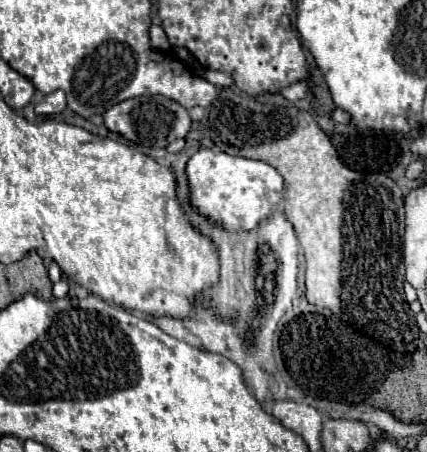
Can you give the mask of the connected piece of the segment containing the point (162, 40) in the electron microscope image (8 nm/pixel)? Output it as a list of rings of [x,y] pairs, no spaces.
[[[151,25],[151,45],[153,45],[155,49],[161,49],[161,51],[171,49],[169,39],[167,39],[163,27],[159,27],[159,25]]]

